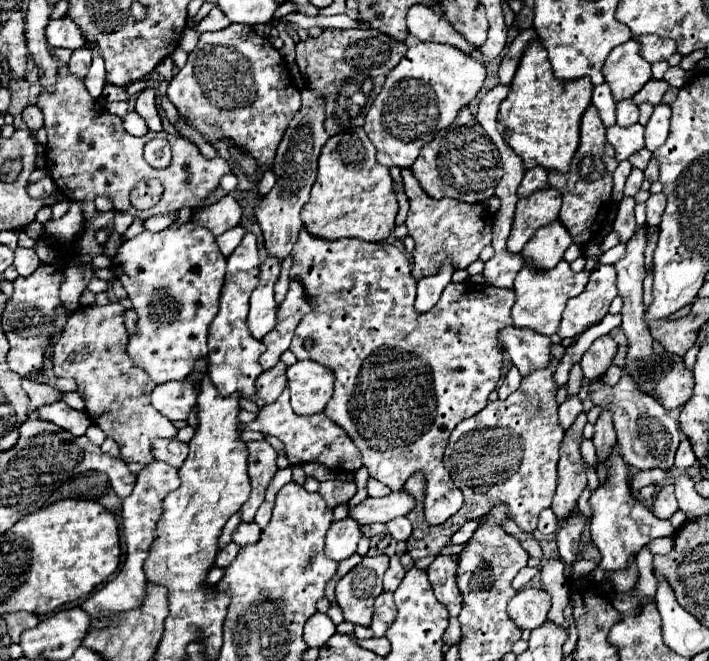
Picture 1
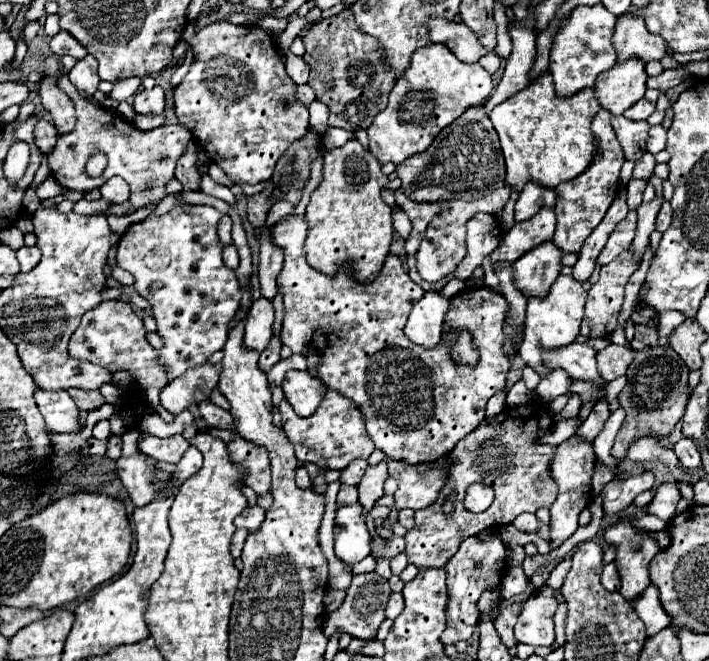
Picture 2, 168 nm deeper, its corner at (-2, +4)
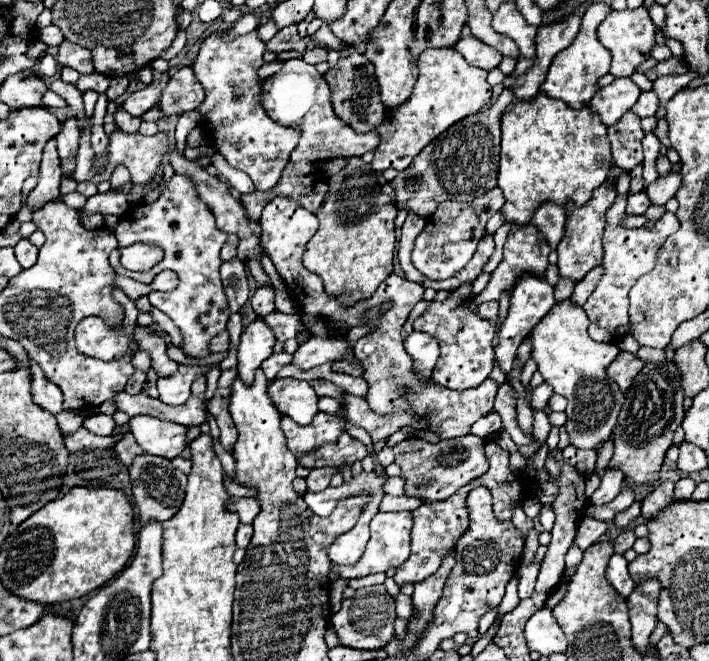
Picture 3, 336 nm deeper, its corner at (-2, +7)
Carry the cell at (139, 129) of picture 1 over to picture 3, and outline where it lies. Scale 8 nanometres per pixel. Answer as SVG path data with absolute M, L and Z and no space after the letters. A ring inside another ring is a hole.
M181 68L167 82L159 106L169 116L169 114L183 114L195 110L201 106L203 100L205 100L205 90L195 80L193 70Z

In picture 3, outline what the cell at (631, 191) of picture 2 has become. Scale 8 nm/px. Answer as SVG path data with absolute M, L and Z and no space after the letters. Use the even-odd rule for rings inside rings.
M637 192L637 194L627 196L627 210L625 210L625 214L627 214L627 216L645 214L649 206L651 206L651 202L649 202L647 194L645 194L645 192Z

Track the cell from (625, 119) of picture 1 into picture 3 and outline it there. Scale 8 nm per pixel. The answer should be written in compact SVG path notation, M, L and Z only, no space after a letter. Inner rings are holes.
M649 90L649 92L641 92L639 100L635 102L635 106L633 106L631 110L633 110L637 116L647 118L647 116L653 116L653 114L657 112L657 108L659 108L657 94L655 94L653 90Z

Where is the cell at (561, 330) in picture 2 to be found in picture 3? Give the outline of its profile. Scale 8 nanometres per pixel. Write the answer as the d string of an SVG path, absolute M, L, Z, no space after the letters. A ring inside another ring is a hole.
M571 300L555 304L551 312L531 332L531 358L537 362L545 382L553 386L554 393L571 400L565 410L565 430L569 434L569 444L581 450L599 452L603 442L611 438L619 410L625 400L619 386L609 384L607 376L607 366L617 358L621 350L617 348L617 344L595 342L593 338L589 338L587 328L589 318L583 308L575 308Z

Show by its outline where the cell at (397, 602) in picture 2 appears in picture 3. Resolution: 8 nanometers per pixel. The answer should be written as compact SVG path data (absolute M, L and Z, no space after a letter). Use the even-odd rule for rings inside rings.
M399 594L399 596L397 596L397 616L403 618L403 620L409 620L409 618L413 616L411 598L405 596L405 594Z

